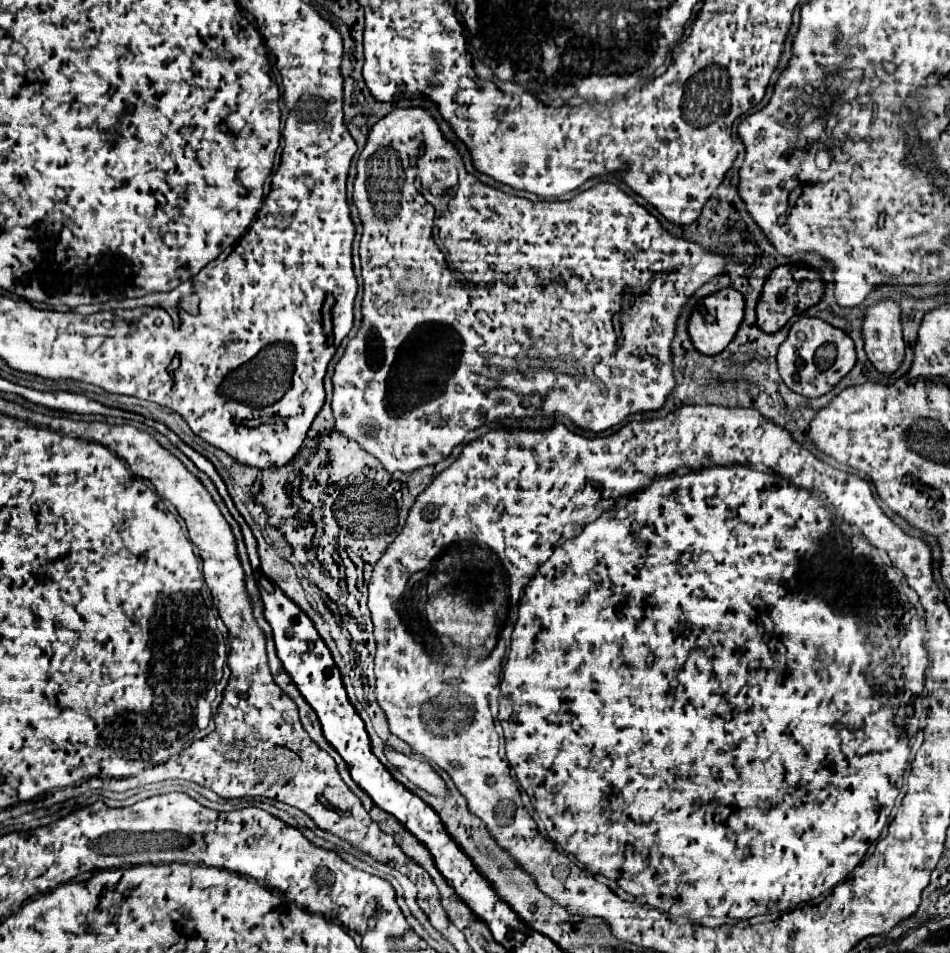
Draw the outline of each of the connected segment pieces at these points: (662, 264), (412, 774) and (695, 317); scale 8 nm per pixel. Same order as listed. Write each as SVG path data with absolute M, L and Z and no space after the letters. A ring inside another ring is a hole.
M409 107L409 109L393 109L387 117L377 121L367 137L367 145L363 147L363 151L359 155L353 201L359 207L361 223L363 223L363 237L361 237L361 267L363 267L363 289L365 289L363 305L361 305L363 321L361 321L357 335L347 343L345 353L339 359L335 373L333 373L333 415L335 415L335 427L339 429L339 433L357 441L367 453L375 455L389 473L395 473L395 471L409 473L419 467L439 463L453 451L453 447L457 447L465 439L465 435L471 429L487 425L491 421L499 421L501 417L503 419L523 419L523 417L535 417L535 415L553 415L555 411L559 411L559 413L571 417L577 427L601 433L601 431L617 425L619 421L623 421L627 415L645 414L661 409L665 403L665 397L675 387L673 367L671 367L671 341L675 335L675 323L677 323L677 317L679 317L683 305L693 295L693 291L699 289L703 283L707 283L707 251L703 251L703 247L697 243L691 243L681 237L677 239L677 237L669 235L667 231L663 231L659 221L645 207L637 205L629 195L625 195L617 185L599 183L593 189L575 195L571 201L533 203L529 199L513 197L499 189L479 183L473 175L469 175L465 171L461 155L457 153L455 147L453 147L453 177L451 177L451 173L447 175L445 173L447 157L443 157L443 153L447 153L447 147L451 147L451 143L445 141L443 133L439 131L439 125L429 115L429 111L425 111L421 107ZM443 179L453 179L453 185L441 185L441 189L433 193L433 189L429 189L431 185L427 185L427 183L437 183L437 181L443 183ZM559 273L575 273L575 277L581 278L585 289L567 291L563 281L553 281L555 277L559 277ZM545 279L549 279L551 283L545 287L539 287L539 291L519 291L519 287L515 287L515 285L525 285L525 283L541 285L541 281L545 281ZM624 284L626 288L627 286L634 287L637 284L637 289L624 292ZM631 293L635 297L633 297L631 305L623 311L623 317L621 317L621 337L623 337L621 345L627 347L627 355L625 355L627 359L619 359L625 353L623 349L619 349L619 353L615 353L611 359L607 359L607 356L611 355L611 344L617 344L617 336L612 325L613 315L621 310L621 297ZM533 347L545 359L557 359L563 353L571 353L571 357L575 357L583 367L585 367L585 363L601 361L597 365L601 369L601 373L597 371L597 373L593 373L593 377L573 375L573 371L569 371L571 365L567 365L567 361L537 365L533 361L539 357L533 357L533 353L529 353Z
M385 745L383 751L387 755L387 761L393 767L397 767L411 783L415 783L423 791L437 795L437 797L447 795L447 787L445 787L443 779L439 777L439 773L433 769L431 763L427 763L425 759L419 759L419 757L409 757L405 753L399 753L399 751L395 751L393 747L387 747L387 745Z
M721 289L701 299L705 311L713 321L705 321L701 311L693 311L687 321L687 331L693 347L703 355L721 353L735 337L741 321L745 301L735 289Z

